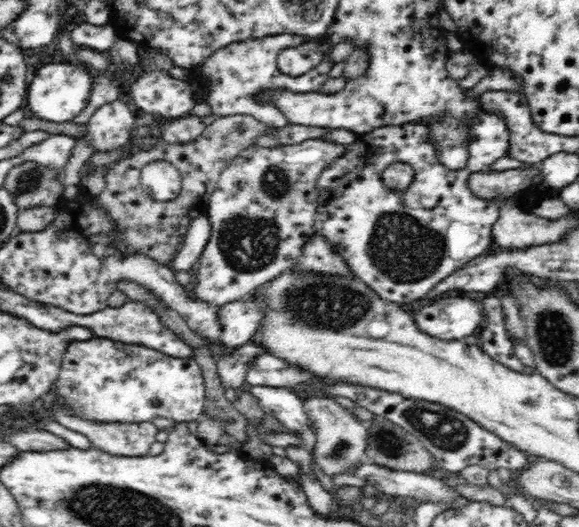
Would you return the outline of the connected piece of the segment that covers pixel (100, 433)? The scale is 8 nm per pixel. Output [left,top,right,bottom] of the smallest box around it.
[52,403,158,456]

